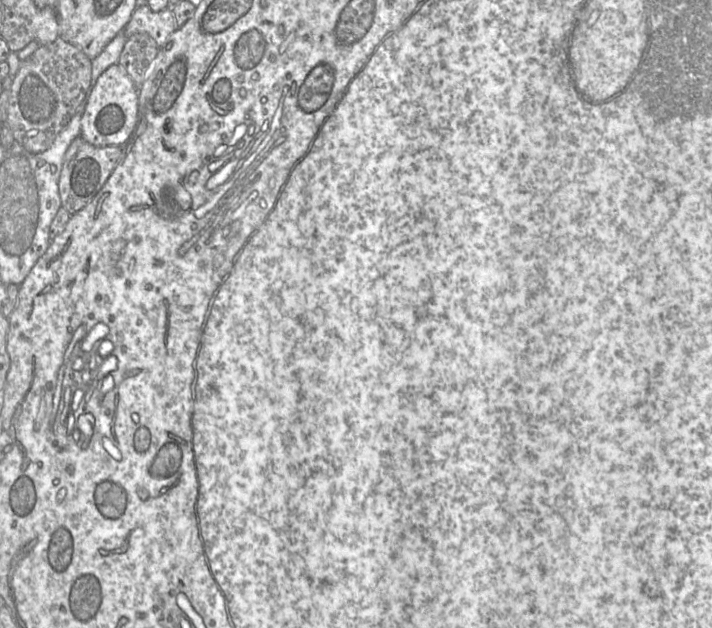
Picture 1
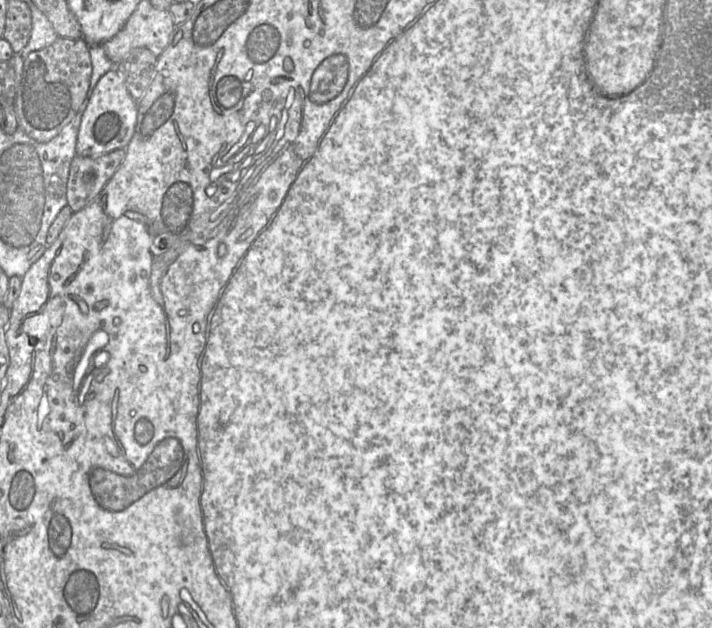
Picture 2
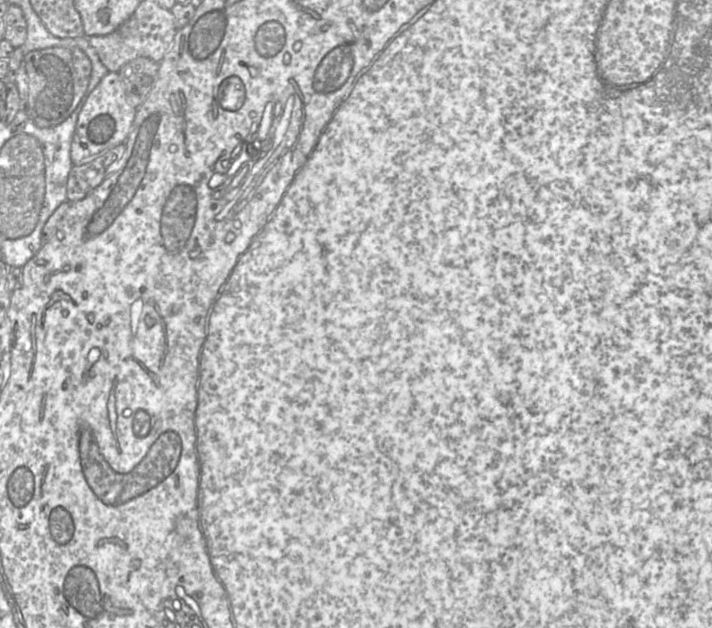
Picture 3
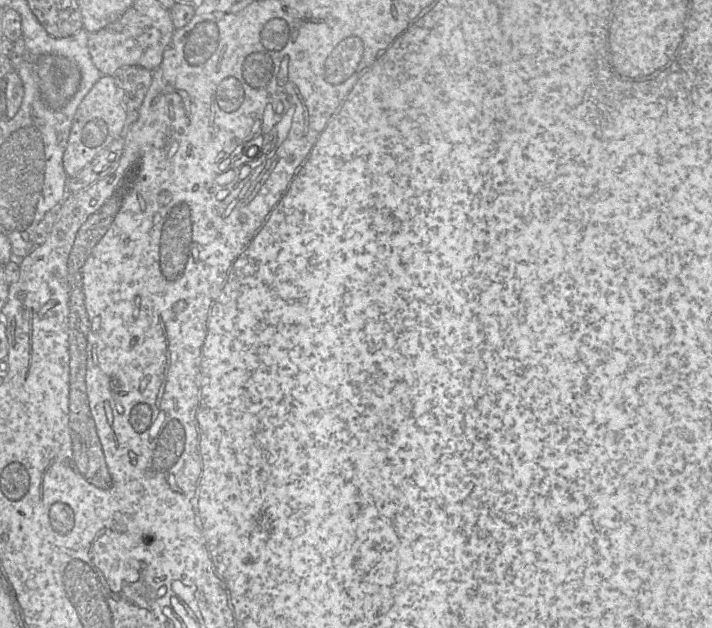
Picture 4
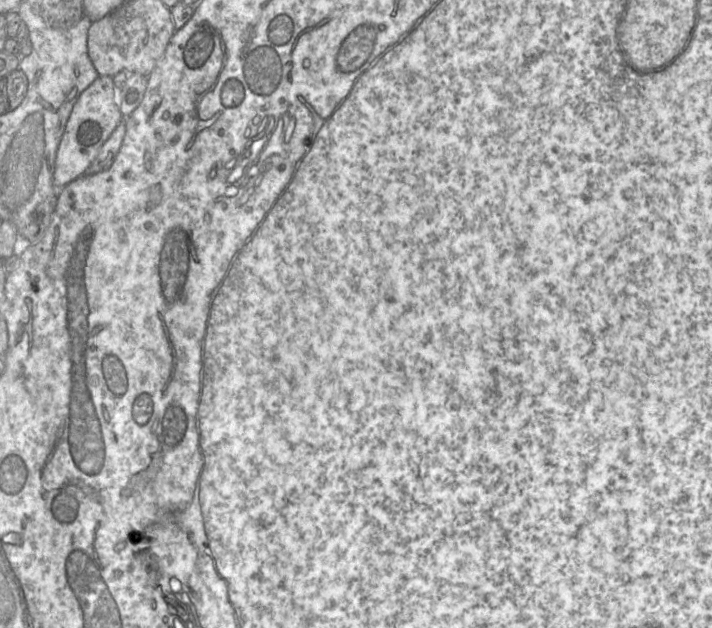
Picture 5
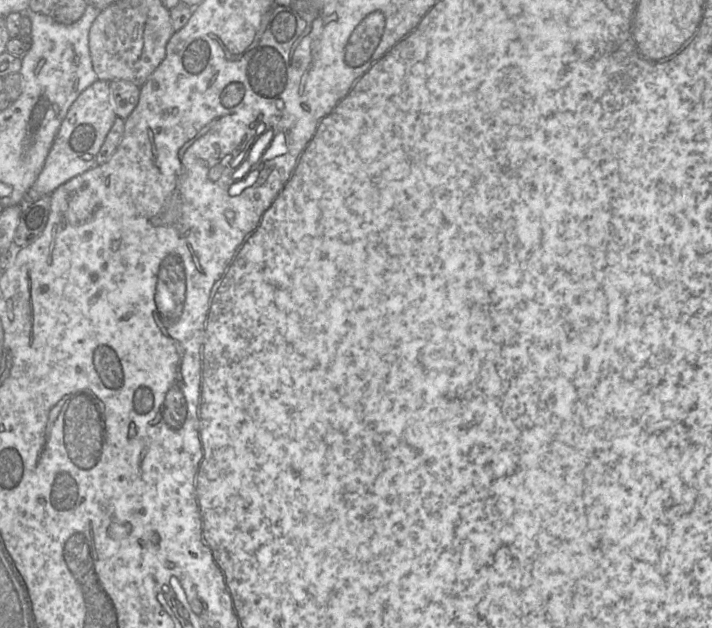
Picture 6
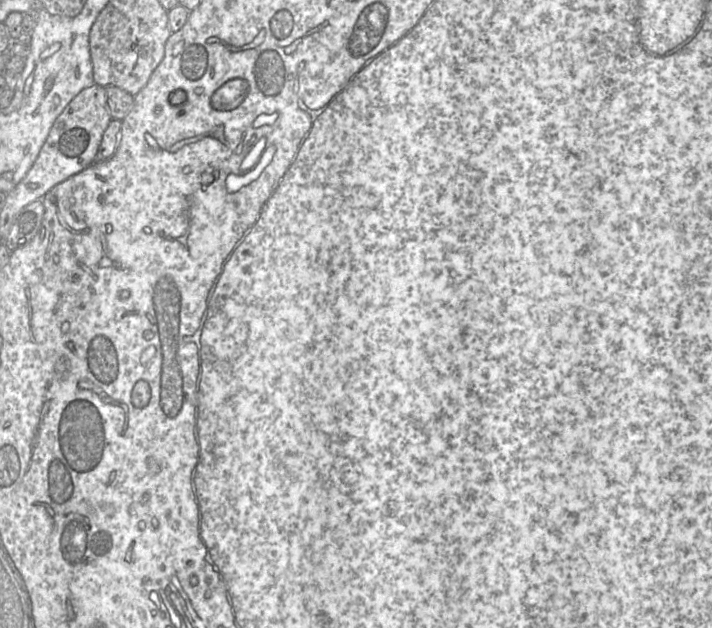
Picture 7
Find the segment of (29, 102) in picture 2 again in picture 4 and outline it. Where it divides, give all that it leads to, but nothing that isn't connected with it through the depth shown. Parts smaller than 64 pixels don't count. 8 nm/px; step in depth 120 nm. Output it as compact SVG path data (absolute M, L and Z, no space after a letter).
M25 52L23 60L30 63L33 72L37 75L41 98L48 108L62 109L77 92L81 82L81 73L75 62L59 55L31 52Z

